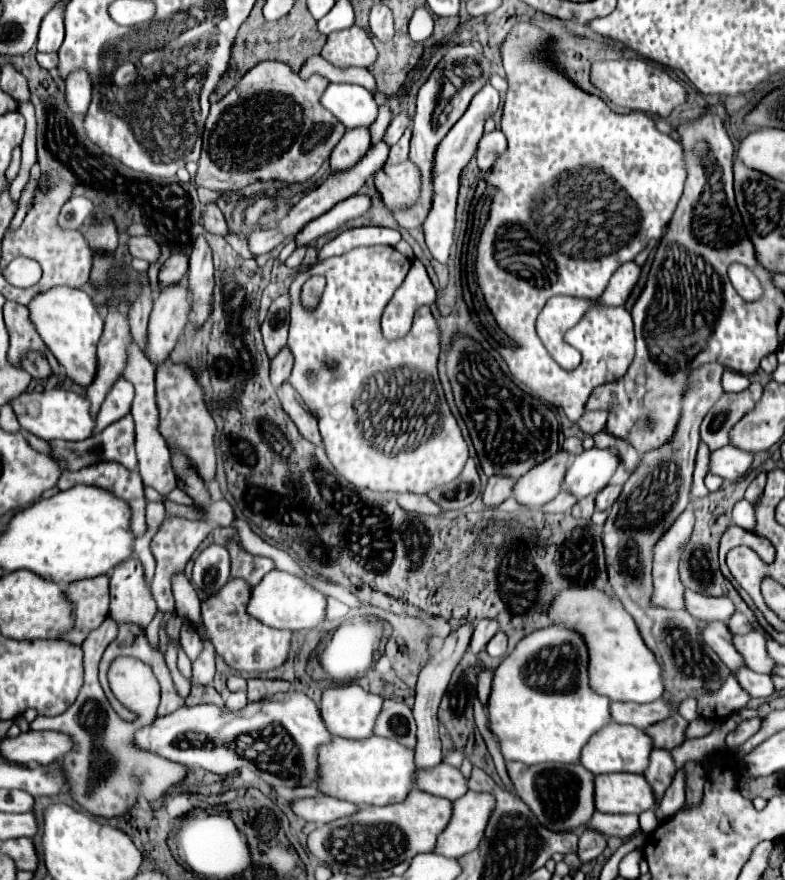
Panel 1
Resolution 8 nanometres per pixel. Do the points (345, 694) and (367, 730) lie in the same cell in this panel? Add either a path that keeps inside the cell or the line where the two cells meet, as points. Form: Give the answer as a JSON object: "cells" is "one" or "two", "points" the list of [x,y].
{"cells":"one","points":[[360,730]]}

